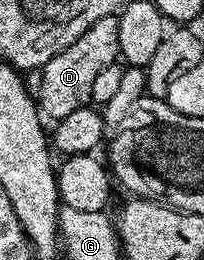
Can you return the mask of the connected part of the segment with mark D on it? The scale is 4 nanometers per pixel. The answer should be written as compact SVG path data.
M118 16L103 17L94 23L70 47L58 51L41 69L42 89L38 98L38 109L49 122L55 123L66 119L66 115L78 111L78 107L89 104L92 100L90 90L94 78L105 67L117 64L120 57L118 47Z

